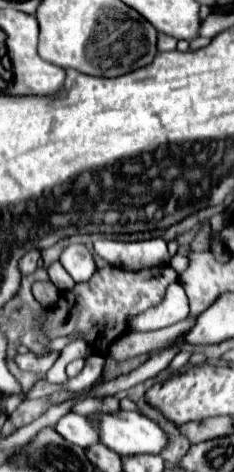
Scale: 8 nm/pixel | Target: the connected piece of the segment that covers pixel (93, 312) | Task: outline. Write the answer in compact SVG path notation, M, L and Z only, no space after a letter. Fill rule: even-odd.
M104 266L104 268L96 270L88 282L76 284L72 288L74 306L70 308L66 322L60 324L60 322L56 322L54 316L40 316L42 330L48 334L48 340L60 338L60 336L70 336L70 334L82 334L88 340L88 344L92 346L92 350L106 360L102 382L114 380L120 374L128 374L128 372L136 370L140 364L144 364L150 358L150 354L134 356L134 358L116 362L110 356L110 344L116 338L120 338L124 332L128 332L130 318L136 318L138 314L142 314L150 306L156 306L158 302L162 302L162 296L166 294L168 284L176 282L176 280L178 280L178 274L170 266L158 266L158 268L150 268L150 270L140 270L140 272L118 270L116 266ZM94 328L98 328L98 330L92 332Z

